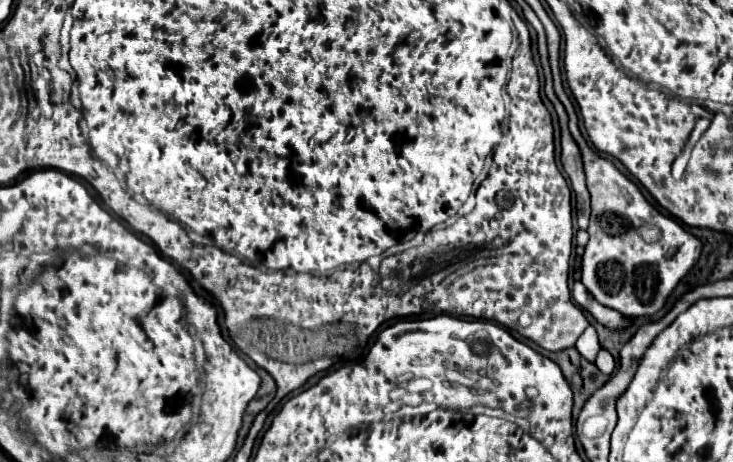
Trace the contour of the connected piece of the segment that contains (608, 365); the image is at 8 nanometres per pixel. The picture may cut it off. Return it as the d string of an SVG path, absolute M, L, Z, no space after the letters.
M601 348L595 360L597 368L606 375L612 375L616 369L614 357L605 349Z

